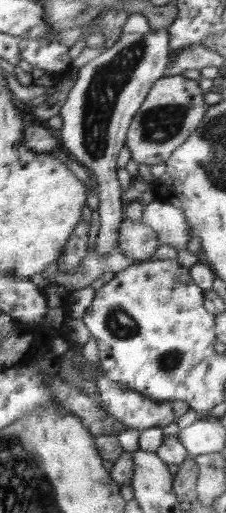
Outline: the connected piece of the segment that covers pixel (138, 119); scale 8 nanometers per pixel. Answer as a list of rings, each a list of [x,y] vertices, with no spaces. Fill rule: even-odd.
[[[183,75],[164,76],[157,80],[136,111],[125,138],[132,160],[138,164],[162,164],[194,134],[204,121],[209,104],[204,100],[198,81]]]

